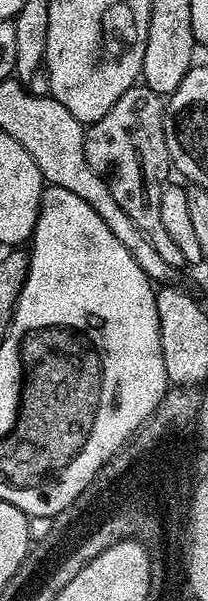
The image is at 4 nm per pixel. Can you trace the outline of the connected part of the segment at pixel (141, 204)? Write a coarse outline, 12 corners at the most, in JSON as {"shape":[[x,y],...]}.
{"shape":[[136,84],[85,130],[85,160],[109,173],[165,264],[184,265],[161,224],[172,169],[164,99]]}

